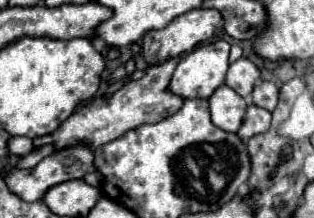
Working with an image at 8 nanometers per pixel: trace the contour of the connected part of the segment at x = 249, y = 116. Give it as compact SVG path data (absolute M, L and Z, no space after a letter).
M248 106L246 110L246 116L244 116L244 122L238 130L238 136L246 142L248 138L256 136L256 134L262 134L270 128L270 112L268 110L262 110L258 106Z

